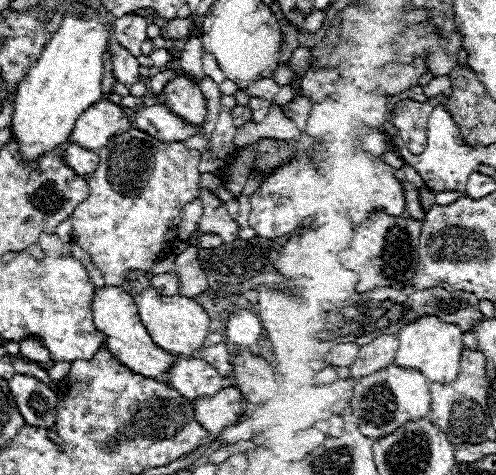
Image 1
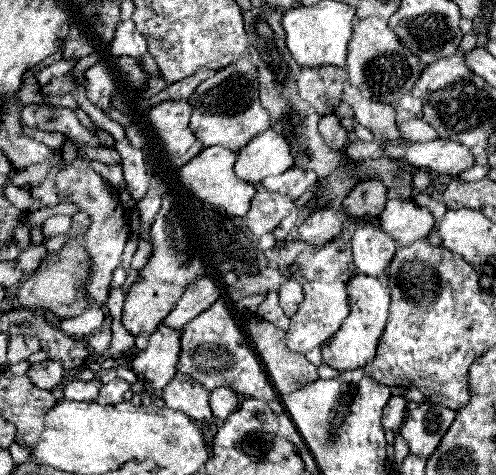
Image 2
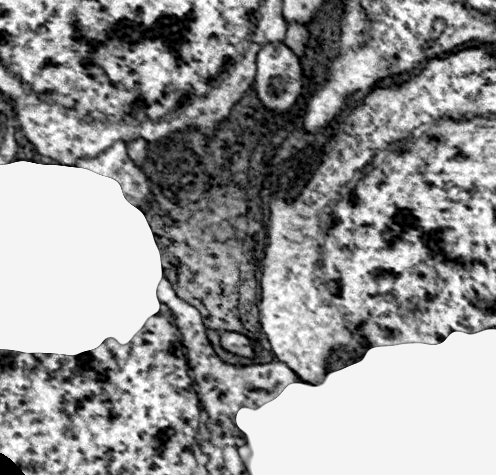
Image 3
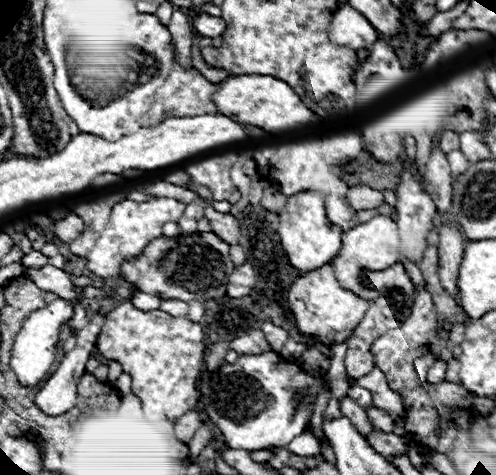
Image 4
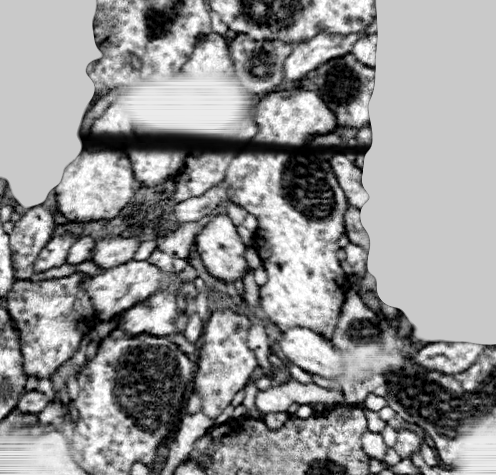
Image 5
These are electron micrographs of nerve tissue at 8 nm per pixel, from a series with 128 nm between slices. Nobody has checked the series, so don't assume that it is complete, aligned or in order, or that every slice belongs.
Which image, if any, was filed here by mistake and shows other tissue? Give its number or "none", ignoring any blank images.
3

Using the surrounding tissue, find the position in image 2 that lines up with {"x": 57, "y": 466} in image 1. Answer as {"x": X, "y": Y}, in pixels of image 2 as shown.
{"x": 495, "y": 377}

